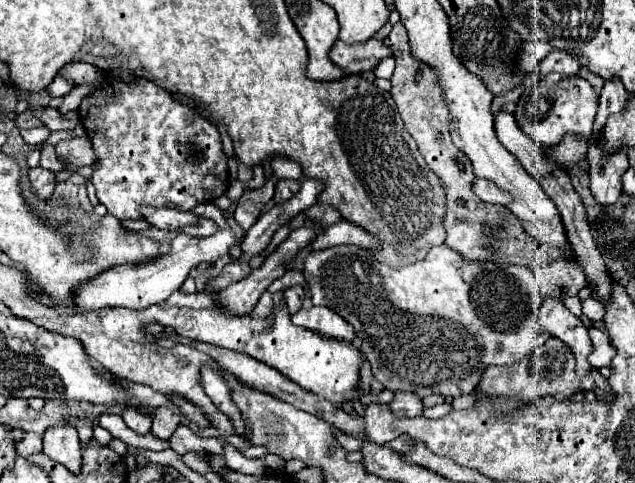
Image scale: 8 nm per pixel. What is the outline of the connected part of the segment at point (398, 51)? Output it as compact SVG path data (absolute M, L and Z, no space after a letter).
M401 23L393 25L389 41L391 41L393 57L397 61L397 67L391 77L391 97L397 103L397 111L405 123L405 129L417 141L419 153L425 157L427 165L441 177L447 191L445 245L461 253L461 257L465 257L467 261L497 261L497 263L529 267L537 277L543 279L543 287L541 287L543 299L557 297L559 301L565 301L567 297L577 295L585 287L585 275L577 265L573 265L569 257L565 257L565 253L541 241L533 241L533 237L525 233L525 227L521 225L521 221L517 221L517 217L509 213L507 207L485 203L471 191L471 183L475 179L473 167L471 167L471 161L465 157L465 153L461 153L451 141L449 111L443 101L441 87L437 83L435 73L431 71L429 65L423 65L421 61L411 57L411 51L407 45L407 31Z

